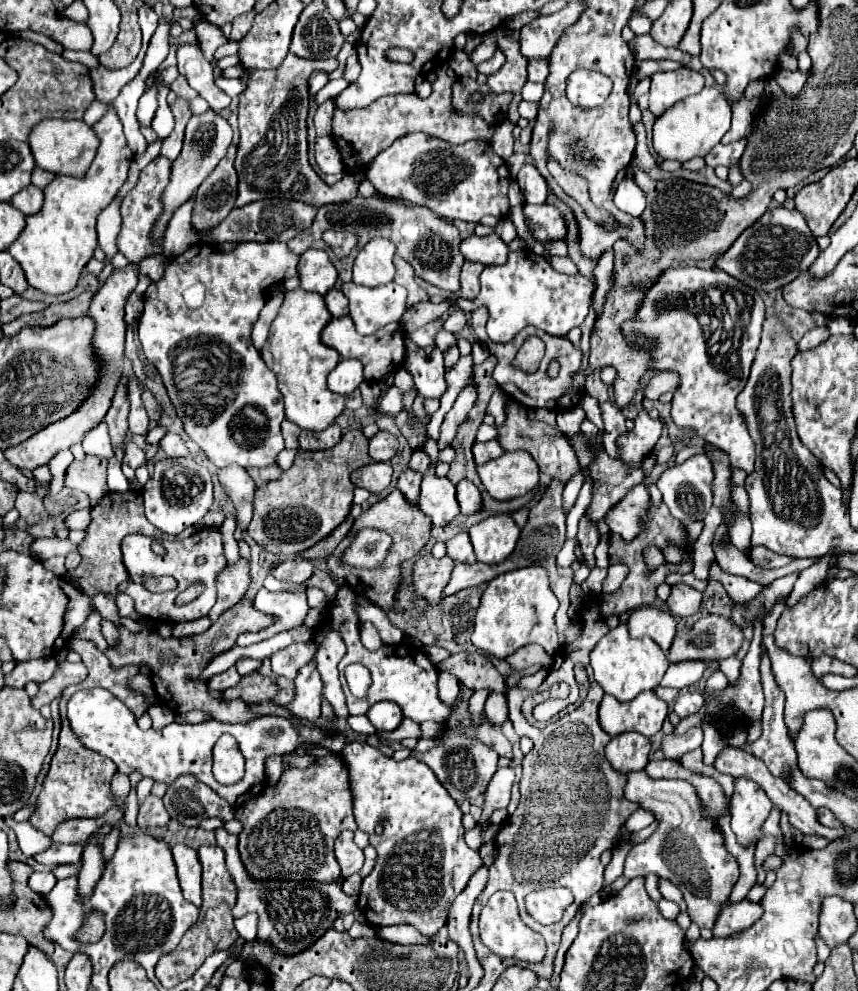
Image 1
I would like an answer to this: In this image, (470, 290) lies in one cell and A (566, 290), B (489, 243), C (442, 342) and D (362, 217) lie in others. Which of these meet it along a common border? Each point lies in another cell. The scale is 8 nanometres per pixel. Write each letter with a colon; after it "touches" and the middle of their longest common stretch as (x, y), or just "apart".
A: touches (479, 287)
B: touches (475, 261)
C: apart
D: touches (459, 277)

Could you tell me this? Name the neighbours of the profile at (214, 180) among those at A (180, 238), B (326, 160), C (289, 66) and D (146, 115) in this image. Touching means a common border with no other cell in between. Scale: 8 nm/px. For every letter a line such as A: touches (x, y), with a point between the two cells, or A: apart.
A: touches (191, 218)
B: apart
C: touches (237, 176)
D: apart

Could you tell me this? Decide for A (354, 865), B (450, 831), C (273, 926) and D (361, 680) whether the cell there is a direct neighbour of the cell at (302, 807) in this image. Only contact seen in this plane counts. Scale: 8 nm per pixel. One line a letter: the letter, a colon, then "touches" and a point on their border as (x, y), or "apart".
A: touches (334, 850)
B: touches (349, 789)
C: touches (276, 878)
D: apart

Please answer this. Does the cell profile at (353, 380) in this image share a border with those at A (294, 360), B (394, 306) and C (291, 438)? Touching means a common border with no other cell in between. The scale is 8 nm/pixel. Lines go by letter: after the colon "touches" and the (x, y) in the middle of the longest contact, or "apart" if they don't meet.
A: touches (327, 384)
B: apart
C: apart

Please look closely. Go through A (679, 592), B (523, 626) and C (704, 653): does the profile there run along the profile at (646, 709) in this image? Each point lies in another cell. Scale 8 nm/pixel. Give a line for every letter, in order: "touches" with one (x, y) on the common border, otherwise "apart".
A: apart
B: apart
C: apart

